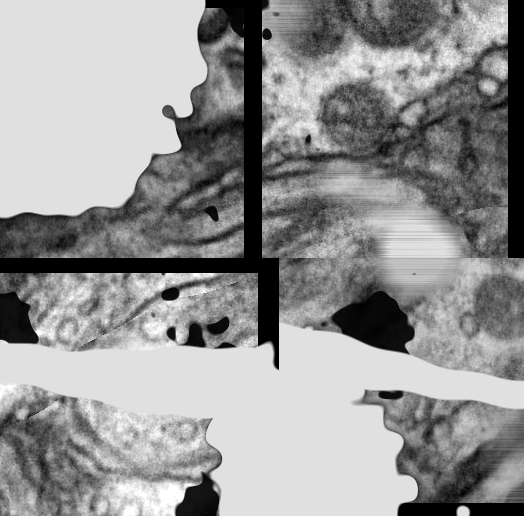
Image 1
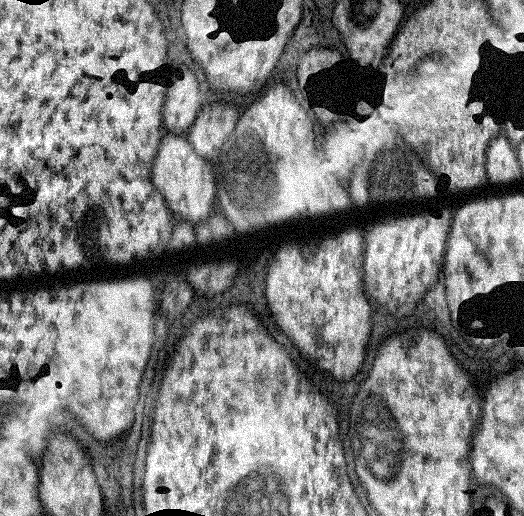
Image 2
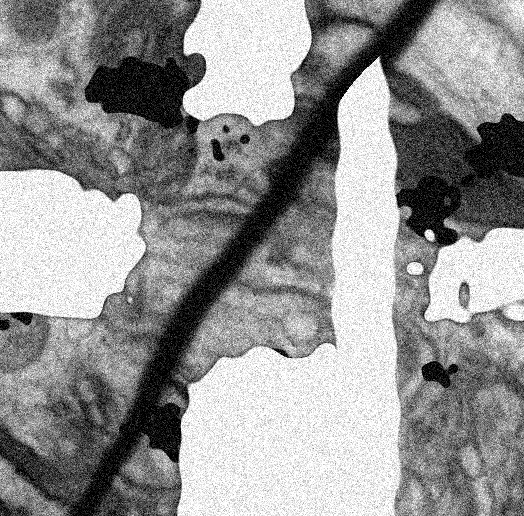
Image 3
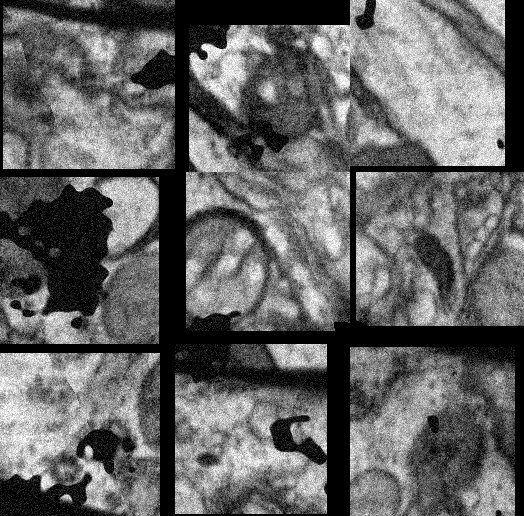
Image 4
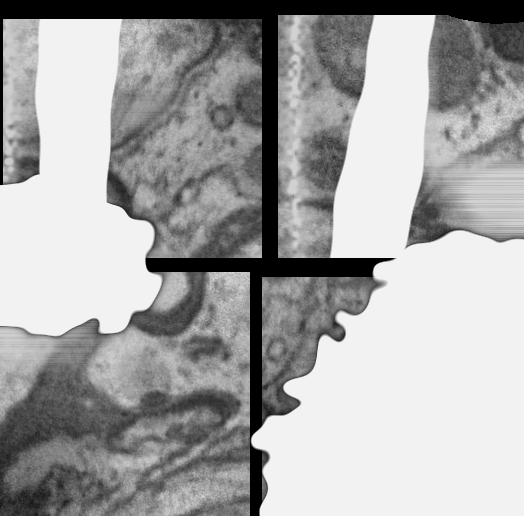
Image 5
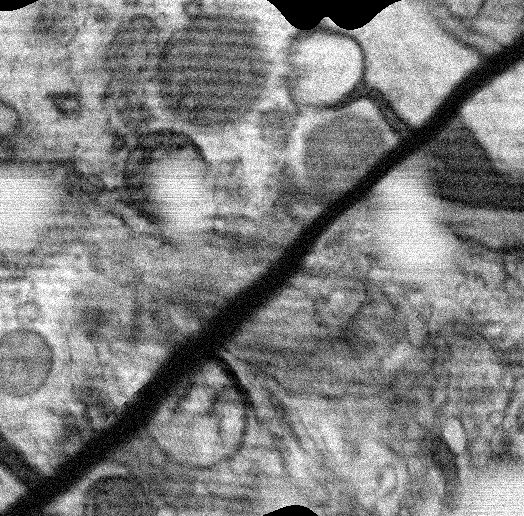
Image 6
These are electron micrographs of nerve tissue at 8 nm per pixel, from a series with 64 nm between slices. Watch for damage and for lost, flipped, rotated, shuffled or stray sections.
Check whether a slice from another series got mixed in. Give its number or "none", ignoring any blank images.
2

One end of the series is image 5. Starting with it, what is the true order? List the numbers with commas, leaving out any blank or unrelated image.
5, 1, 3, 6, 4

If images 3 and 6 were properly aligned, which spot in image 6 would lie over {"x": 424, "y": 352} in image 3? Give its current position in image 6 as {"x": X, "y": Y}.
{"x": 413, "y": 327}

